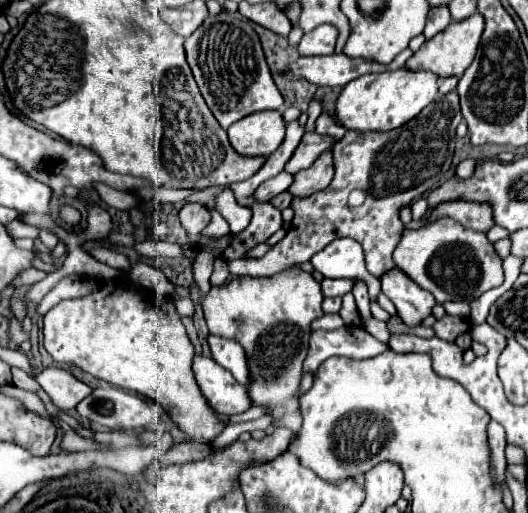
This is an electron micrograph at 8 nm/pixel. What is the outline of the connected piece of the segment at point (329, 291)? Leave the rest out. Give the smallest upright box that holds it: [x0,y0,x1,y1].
[321,278,353,296]

